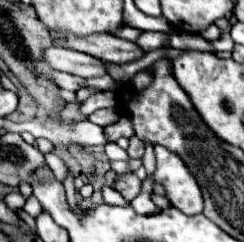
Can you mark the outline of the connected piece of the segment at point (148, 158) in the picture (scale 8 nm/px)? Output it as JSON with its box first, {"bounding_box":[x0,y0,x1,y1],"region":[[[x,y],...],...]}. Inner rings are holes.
{"bounding_box":[142,144,156,176],"region":[[[145,144],[145,153],[142,157],[143,166],[146,168],[147,176],[152,176],[156,168],[156,158],[154,147],[151,144]]]}

